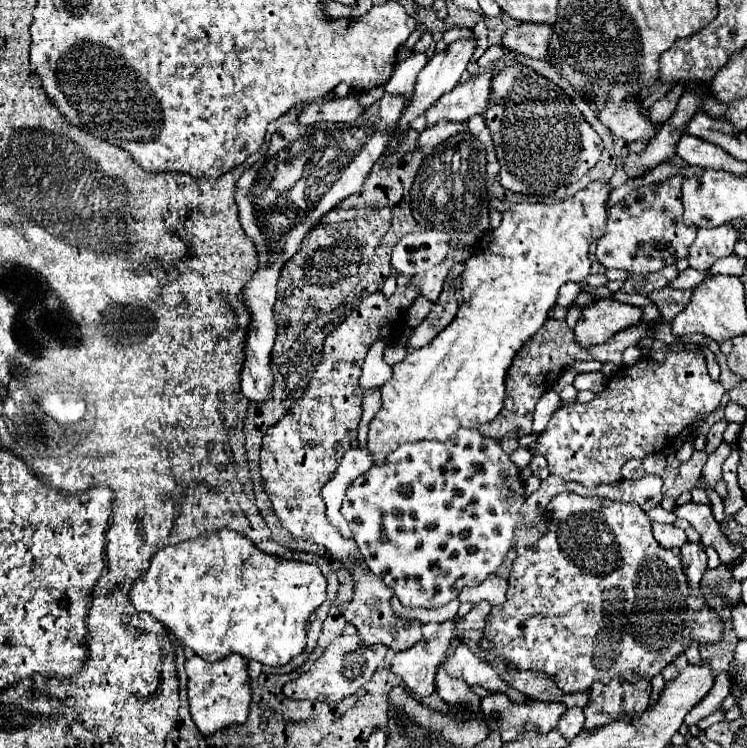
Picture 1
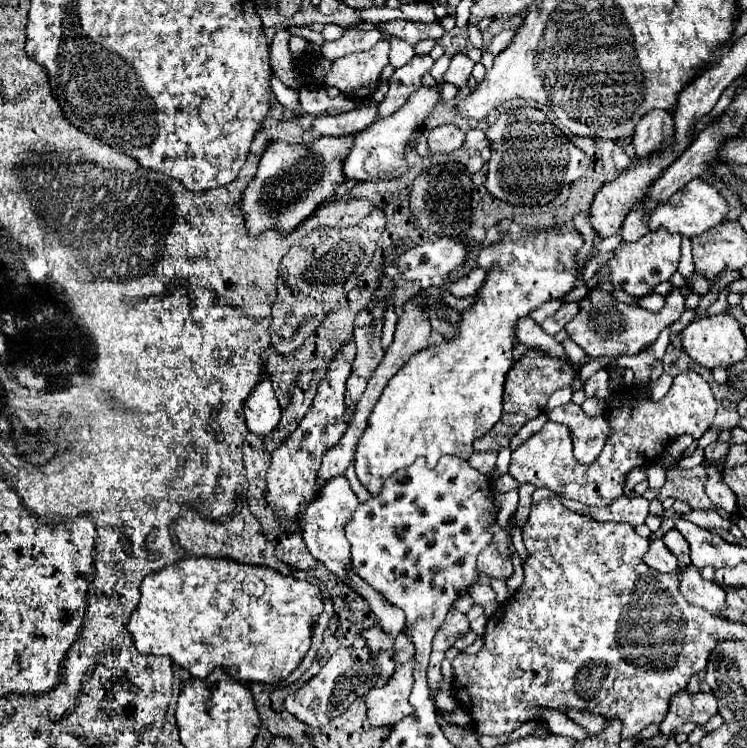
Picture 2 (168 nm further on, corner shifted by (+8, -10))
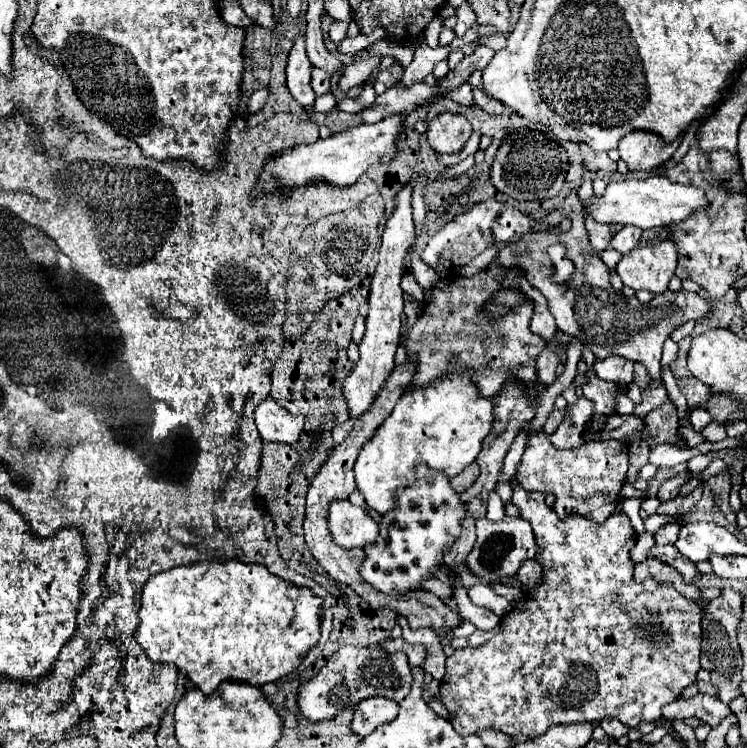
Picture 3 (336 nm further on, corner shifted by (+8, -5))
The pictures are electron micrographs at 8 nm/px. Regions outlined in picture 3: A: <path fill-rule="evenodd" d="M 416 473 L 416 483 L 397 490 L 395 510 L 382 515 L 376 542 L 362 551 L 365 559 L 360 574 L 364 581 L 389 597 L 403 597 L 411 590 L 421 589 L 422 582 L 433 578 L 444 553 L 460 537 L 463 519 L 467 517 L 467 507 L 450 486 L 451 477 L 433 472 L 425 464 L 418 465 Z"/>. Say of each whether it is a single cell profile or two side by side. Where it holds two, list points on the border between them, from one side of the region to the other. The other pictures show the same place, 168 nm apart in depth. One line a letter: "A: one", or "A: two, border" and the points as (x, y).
A: one

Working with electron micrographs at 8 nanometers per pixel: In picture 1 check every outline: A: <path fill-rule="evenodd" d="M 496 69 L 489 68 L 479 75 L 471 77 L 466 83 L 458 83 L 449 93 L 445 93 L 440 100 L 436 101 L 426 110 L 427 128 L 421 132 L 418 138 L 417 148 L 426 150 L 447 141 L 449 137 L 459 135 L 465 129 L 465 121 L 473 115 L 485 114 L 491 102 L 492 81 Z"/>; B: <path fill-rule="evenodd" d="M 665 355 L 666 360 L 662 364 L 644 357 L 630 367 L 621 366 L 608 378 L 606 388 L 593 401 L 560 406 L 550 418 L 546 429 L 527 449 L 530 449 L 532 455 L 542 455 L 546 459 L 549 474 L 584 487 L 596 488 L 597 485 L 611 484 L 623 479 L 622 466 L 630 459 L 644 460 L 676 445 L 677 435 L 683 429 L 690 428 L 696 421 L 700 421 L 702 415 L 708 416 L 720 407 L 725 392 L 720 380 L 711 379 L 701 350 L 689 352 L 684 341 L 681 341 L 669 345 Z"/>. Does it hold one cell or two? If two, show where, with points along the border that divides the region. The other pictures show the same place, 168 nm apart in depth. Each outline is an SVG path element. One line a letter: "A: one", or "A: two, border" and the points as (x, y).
A: two, border (464, 123), (440, 119), (427, 127)
B: one

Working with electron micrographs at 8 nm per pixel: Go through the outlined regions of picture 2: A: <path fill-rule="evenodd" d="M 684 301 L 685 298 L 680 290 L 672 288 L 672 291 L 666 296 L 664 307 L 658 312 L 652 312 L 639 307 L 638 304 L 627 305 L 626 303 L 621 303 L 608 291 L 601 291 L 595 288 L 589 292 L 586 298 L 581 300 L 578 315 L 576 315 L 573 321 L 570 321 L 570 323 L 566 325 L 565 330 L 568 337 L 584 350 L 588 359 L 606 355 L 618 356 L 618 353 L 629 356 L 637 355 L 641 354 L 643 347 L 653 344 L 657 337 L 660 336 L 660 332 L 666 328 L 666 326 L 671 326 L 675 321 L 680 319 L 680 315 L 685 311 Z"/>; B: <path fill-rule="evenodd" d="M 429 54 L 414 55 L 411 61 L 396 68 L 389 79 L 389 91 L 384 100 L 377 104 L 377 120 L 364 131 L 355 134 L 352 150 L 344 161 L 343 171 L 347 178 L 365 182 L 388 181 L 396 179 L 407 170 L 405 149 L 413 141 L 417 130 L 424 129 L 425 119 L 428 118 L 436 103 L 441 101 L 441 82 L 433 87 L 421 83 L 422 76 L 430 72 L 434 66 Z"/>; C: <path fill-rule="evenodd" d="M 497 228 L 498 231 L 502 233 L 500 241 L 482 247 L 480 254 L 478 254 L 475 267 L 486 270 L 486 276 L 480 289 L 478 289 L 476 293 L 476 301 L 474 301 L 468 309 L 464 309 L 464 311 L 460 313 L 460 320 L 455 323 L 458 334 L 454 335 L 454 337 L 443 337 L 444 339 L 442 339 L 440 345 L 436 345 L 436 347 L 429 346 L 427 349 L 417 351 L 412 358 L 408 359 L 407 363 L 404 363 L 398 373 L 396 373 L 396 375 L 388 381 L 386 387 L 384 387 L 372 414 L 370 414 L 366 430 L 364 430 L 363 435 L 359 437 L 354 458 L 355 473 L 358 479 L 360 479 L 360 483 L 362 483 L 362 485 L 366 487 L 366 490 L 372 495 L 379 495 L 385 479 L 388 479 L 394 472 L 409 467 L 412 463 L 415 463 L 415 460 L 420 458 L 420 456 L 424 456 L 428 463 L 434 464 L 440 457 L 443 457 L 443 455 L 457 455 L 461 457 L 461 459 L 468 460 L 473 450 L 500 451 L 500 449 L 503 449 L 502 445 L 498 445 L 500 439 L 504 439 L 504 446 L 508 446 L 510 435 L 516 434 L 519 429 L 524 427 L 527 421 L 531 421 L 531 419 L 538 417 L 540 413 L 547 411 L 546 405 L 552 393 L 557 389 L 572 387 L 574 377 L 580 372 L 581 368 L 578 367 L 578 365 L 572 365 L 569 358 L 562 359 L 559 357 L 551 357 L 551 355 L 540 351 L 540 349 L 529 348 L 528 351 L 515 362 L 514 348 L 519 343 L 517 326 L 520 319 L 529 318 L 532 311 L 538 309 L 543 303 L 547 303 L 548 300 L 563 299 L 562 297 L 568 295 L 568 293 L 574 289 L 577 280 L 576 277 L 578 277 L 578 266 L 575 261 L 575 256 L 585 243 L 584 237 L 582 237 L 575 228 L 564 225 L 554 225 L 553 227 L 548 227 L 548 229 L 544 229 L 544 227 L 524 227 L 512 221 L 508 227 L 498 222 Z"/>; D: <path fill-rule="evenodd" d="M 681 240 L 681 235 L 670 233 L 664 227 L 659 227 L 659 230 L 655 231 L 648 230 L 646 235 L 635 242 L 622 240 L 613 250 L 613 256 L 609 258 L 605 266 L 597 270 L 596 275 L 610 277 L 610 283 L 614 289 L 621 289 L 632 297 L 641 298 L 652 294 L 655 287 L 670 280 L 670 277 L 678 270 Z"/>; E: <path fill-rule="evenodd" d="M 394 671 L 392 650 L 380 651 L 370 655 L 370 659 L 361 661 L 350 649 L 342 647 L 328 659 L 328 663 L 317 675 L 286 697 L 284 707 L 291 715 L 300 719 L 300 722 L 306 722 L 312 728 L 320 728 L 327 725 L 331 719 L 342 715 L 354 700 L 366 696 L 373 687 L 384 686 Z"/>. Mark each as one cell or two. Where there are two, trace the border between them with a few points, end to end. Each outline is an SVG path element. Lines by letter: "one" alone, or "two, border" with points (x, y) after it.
A: one
B: two, border (422, 85), (416, 88), (393, 113), (385, 118), (377, 119)
C: two, border (514, 361), (503, 382), (501, 415), (487, 433), (472, 443), (473, 449)
D: one
E: one

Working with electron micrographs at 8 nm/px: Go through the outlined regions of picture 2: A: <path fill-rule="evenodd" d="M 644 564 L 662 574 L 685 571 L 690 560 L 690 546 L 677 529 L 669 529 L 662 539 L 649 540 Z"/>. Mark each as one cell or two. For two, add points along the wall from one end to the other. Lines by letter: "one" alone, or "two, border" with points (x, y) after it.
A: two, border (662, 539), (664, 545), (677, 558), (678, 570)

